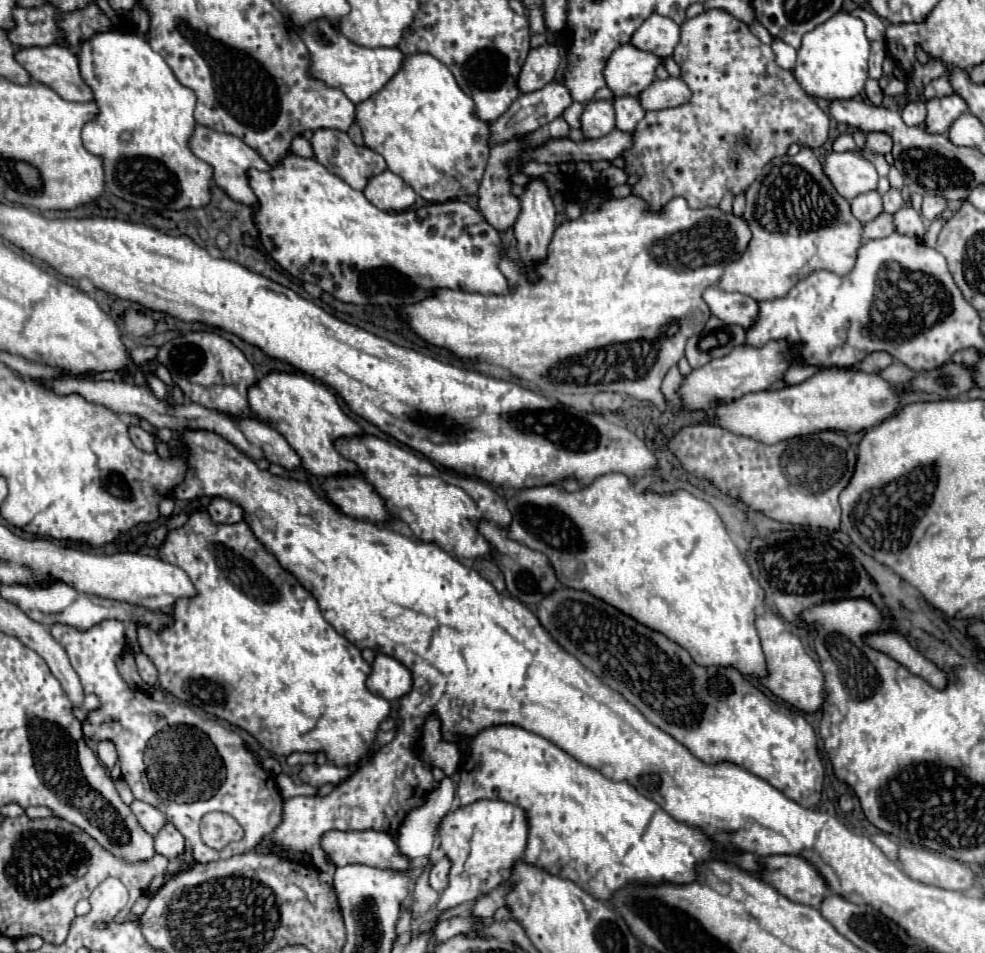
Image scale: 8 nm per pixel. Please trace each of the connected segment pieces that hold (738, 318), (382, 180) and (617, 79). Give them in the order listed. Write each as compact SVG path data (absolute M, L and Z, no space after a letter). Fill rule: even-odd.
M708 287L702 297L712 315L720 317L720 321L728 321L728 325L744 325L744 329L748 329L758 315L758 301L742 293L728 293L718 287Z
M392 171L372 177L362 193L368 197L368 201L372 201L372 205L384 211L404 211L410 209L416 201L414 189Z
M620 45L604 67L606 87L616 97L626 97L644 91L654 81L654 69L662 63L660 57L640 51L632 45Z

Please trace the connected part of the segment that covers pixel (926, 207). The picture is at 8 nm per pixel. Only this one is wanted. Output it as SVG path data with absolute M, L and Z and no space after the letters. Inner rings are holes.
M926 195L924 199L922 199L922 215L926 217L926 219L936 219L942 211L944 211L944 207L946 207L946 201L942 199L942 197L934 197L934 195Z

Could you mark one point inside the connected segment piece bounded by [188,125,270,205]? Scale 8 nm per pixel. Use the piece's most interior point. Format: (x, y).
(230, 158)

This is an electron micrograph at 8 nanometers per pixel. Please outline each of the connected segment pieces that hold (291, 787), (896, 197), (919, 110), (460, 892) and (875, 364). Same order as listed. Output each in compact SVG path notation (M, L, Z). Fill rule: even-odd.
M280 773L276 777L276 787L278 787L284 800L299 795L315 796L318 791L317 788L310 787L308 784L294 783L294 780L286 773Z
M890 189L886 195L882 195L882 203L884 203L884 211L886 211L886 213L896 213L896 211L902 207L900 191Z
M922 101L908 103L902 111L902 119L906 125L922 125L926 119L926 105Z
M494 799L476 801L472 805L460 807L458 811L446 815L440 823L440 847L452 861L450 883L438 901L436 909L452 909L460 903L472 901L480 893L492 891L496 885L506 883L514 867L524 857L528 843L528 817L522 807Z
M870 353L870 355L866 355L866 359L858 365L862 371L866 371L866 373L880 373L882 369L886 369L888 365L892 363L892 357L888 355L888 353Z

